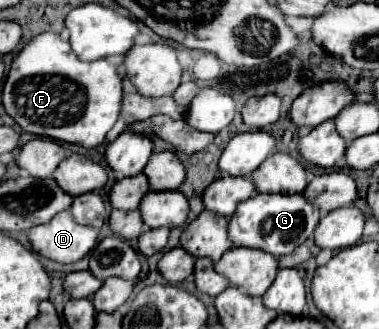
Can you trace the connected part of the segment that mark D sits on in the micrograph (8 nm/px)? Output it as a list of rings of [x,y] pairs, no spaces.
[[[70,210],[58,212],[50,222],[30,228],[28,240],[32,250],[54,262],[76,262],[90,254],[98,244],[98,230],[82,226]]]

